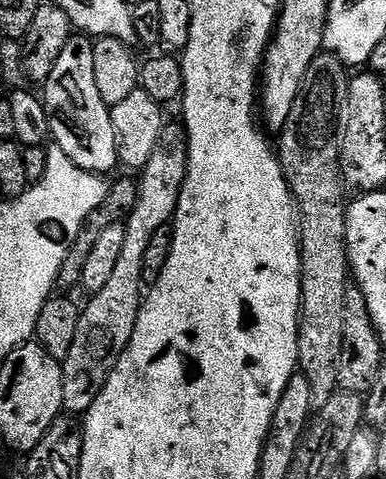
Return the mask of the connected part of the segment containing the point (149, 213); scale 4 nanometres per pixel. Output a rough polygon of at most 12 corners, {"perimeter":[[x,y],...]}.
{"perimeter":[[168,122],[141,168],[125,245],[82,304],[61,360],[63,411],[82,416],[133,337],[145,249],[174,220],[187,132]]}

